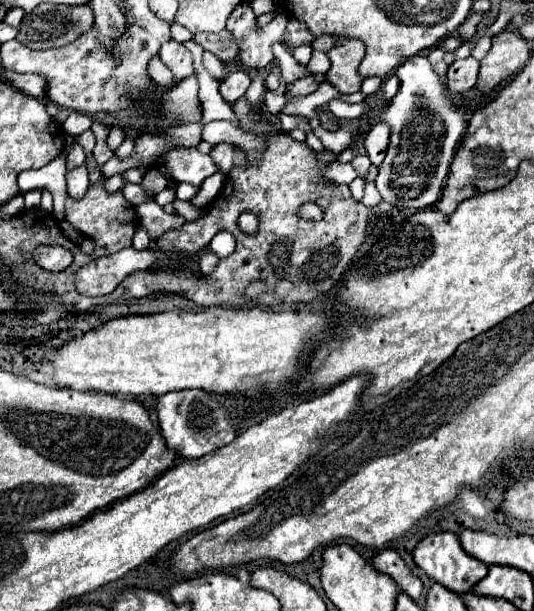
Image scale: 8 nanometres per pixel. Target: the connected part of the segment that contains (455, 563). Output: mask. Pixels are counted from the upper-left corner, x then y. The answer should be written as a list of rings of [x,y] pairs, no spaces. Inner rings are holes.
[[[437,532],[437,534],[429,534],[425,536],[413,550],[413,560],[419,568],[425,570],[425,574],[429,578],[433,578],[435,582],[447,586],[449,590],[455,590],[457,594],[469,592],[481,578],[487,576],[489,566],[485,562],[479,562],[477,558],[471,558],[463,548],[461,542],[457,538],[457,534],[453,532]]]

